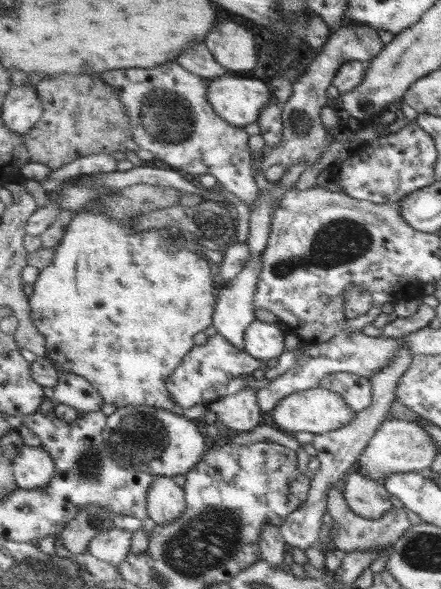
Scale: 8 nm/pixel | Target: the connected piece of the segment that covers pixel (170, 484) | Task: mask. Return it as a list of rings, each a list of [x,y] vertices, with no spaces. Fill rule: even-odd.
[[[157,476],[149,490],[149,518],[157,524],[171,522],[187,510],[187,492],[173,478]]]

